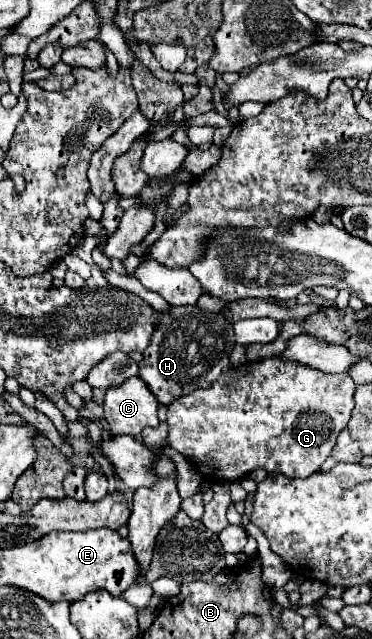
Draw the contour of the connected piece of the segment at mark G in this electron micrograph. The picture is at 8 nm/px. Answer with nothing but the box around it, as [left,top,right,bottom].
[168,357,356,481]

